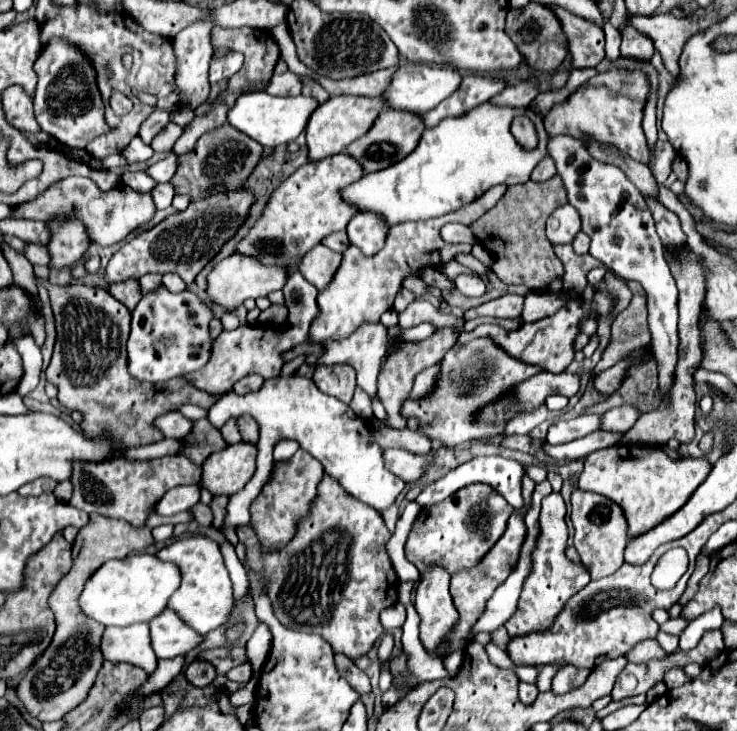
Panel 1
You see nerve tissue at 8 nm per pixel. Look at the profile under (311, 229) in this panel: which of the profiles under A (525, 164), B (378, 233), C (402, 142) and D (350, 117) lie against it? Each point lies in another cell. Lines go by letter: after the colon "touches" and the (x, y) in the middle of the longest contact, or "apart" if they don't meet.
A: touches (346, 200)
B: touches (349, 220)
C: touches (355, 161)
D: touches (327, 156)

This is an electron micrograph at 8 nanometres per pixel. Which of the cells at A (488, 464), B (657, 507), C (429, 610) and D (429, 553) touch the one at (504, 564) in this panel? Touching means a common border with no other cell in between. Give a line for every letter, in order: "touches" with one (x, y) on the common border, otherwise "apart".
A: touches (521, 494)
B: apart
C: touches (454, 607)
D: touches (488, 550)

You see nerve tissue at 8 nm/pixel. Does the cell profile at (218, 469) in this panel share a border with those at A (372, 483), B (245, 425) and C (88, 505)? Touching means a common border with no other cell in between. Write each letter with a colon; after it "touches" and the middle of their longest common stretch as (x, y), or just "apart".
A: touches (251, 475)
B: touches (249, 442)
C: touches (200, 474)

